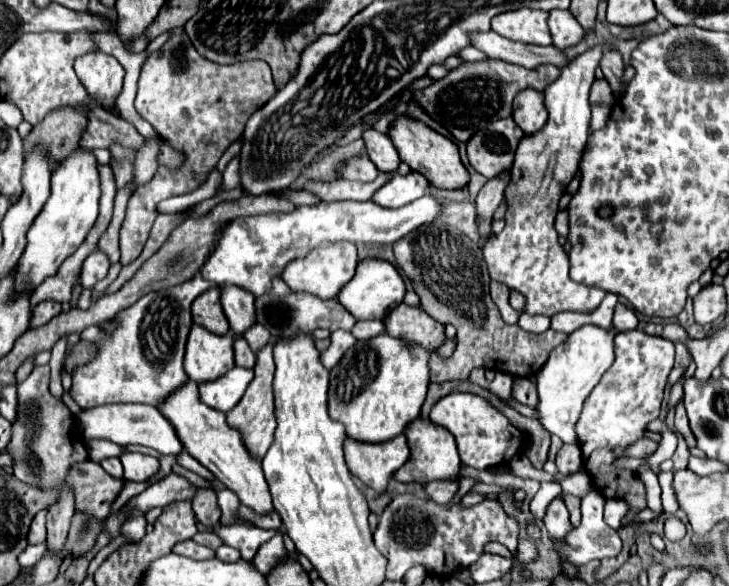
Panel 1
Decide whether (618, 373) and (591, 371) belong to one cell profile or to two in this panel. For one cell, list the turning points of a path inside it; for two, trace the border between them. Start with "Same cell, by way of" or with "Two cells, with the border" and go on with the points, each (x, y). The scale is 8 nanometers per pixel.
Two cells, with the border (576, 443), (575, 424), (583, 411), (585, 400), (591, 395), (595, 386), (602, 380), (603, 374), (615, 361), (614, 339), (617, 332)

